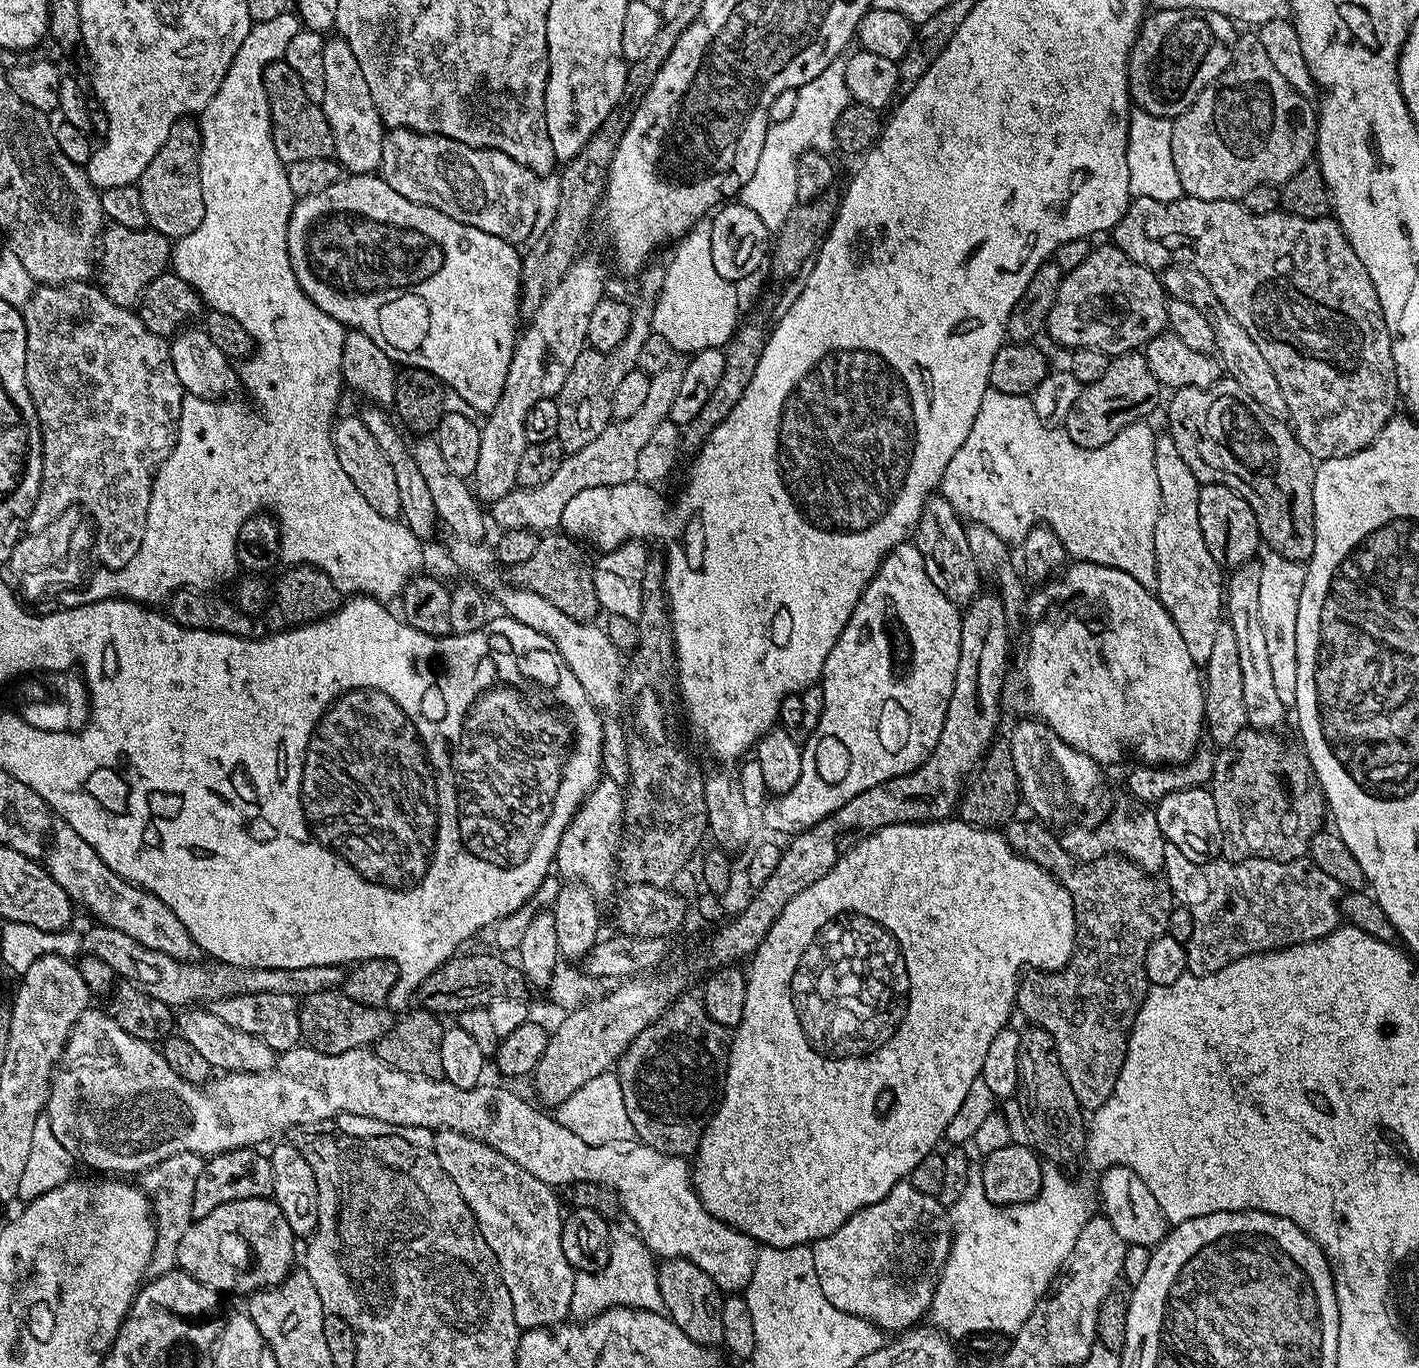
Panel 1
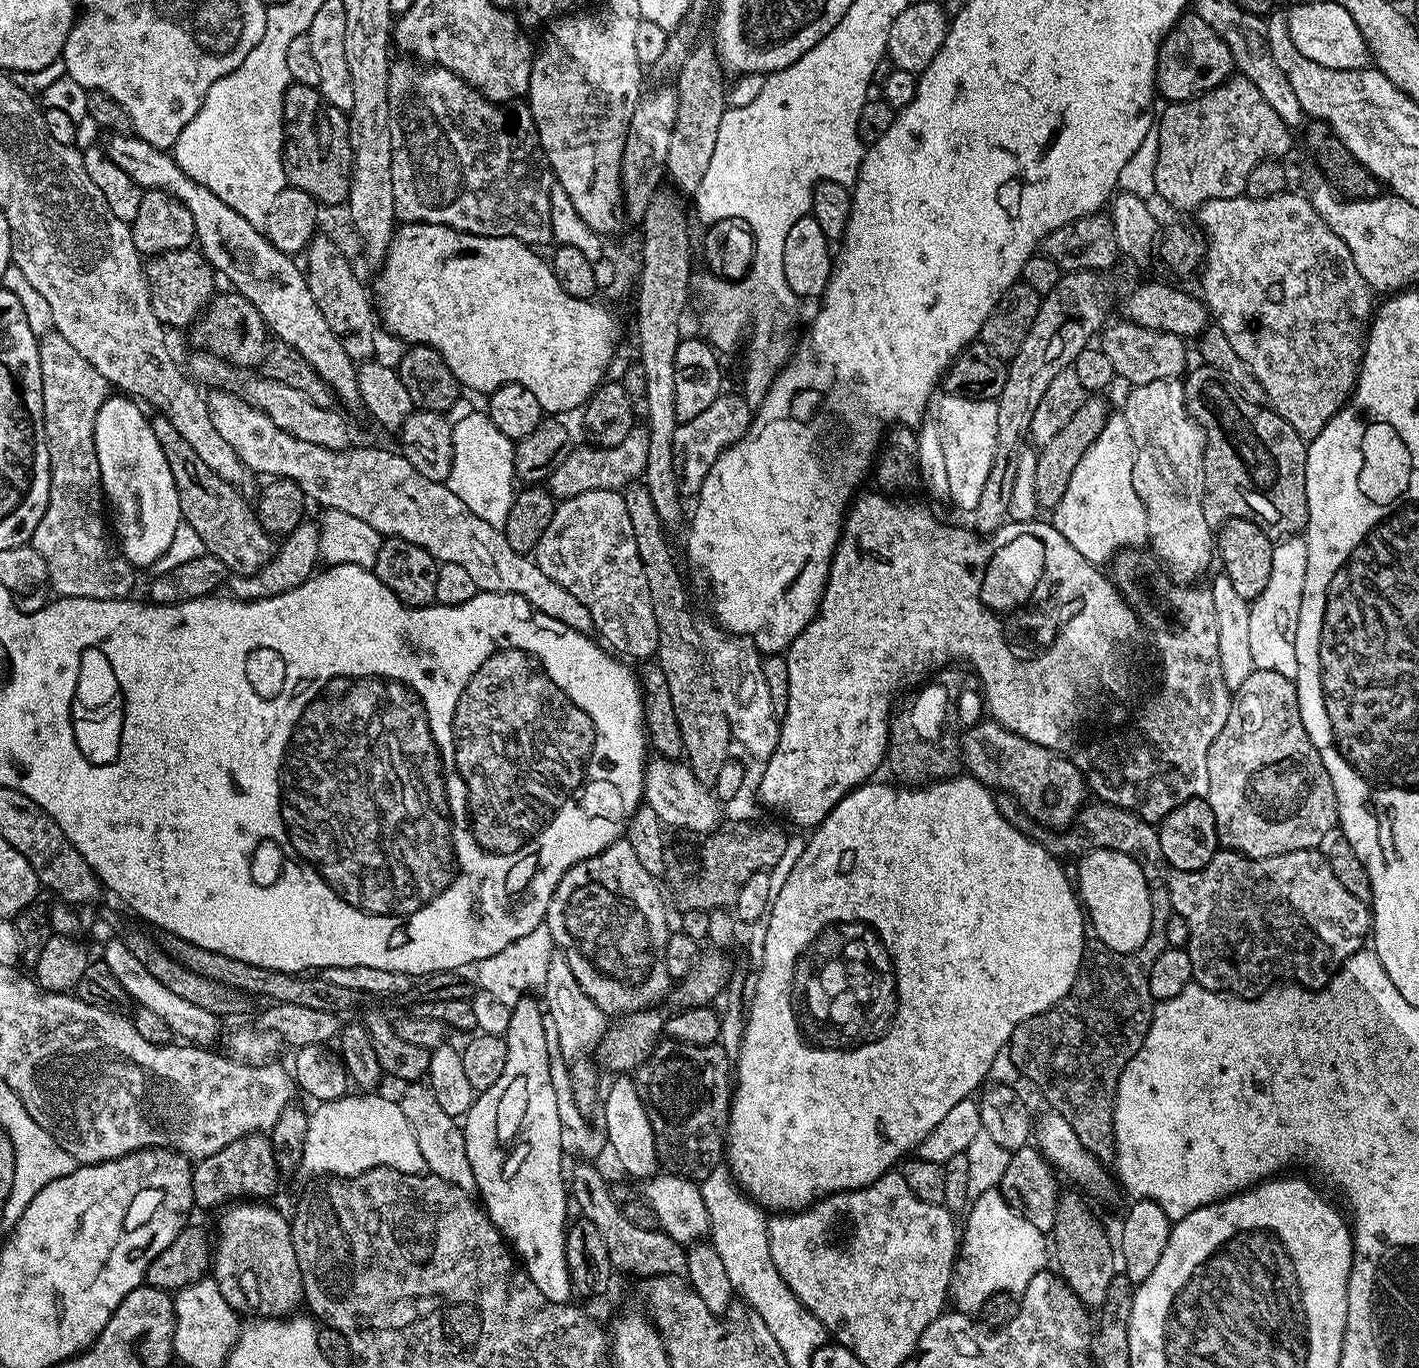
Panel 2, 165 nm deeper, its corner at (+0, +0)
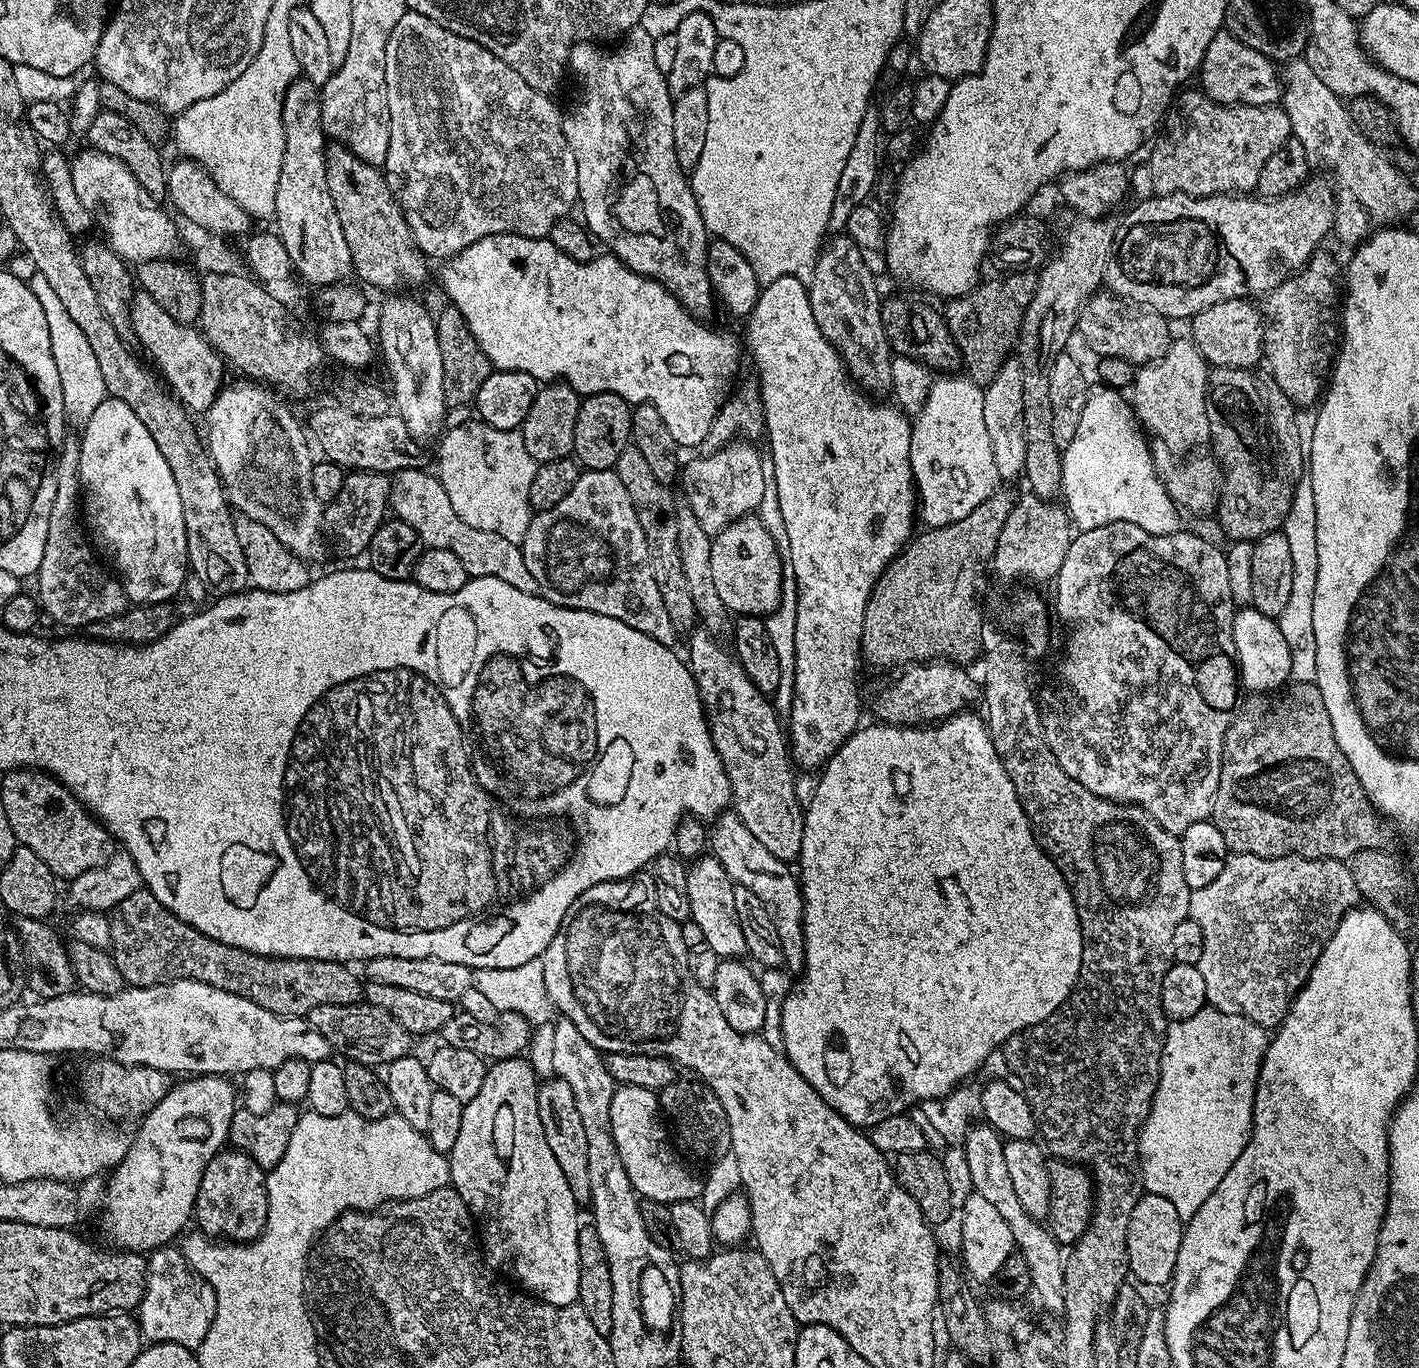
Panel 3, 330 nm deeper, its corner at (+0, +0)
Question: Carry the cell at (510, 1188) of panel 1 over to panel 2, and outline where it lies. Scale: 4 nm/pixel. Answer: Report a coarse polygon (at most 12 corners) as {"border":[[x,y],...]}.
{"border":[[424,1082],[398,1103],[427,1171],[471,1193],[461,1125]]}

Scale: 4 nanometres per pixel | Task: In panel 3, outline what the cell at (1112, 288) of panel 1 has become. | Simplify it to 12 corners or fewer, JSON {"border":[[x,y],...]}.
{"border":[[1248,298],[1191,317],[1209,365],[1252,370],[1266,320]]}

